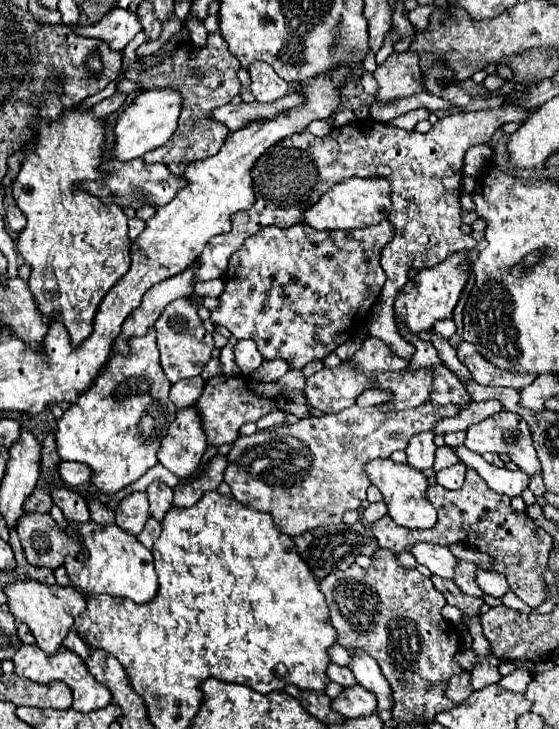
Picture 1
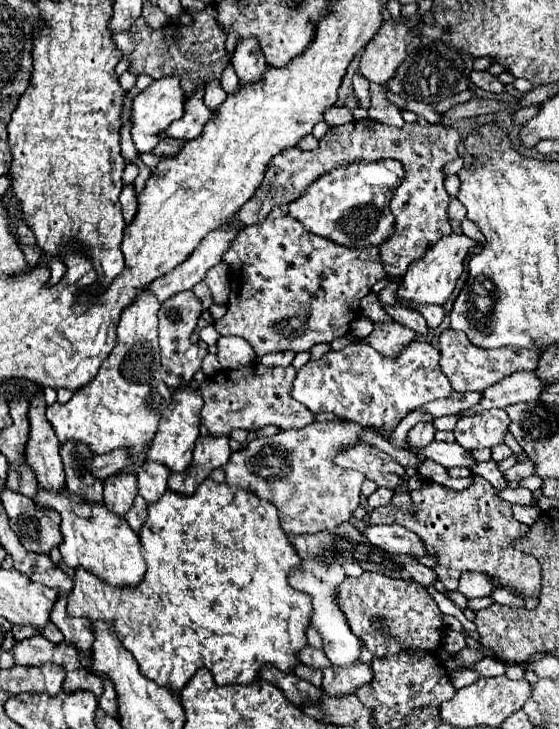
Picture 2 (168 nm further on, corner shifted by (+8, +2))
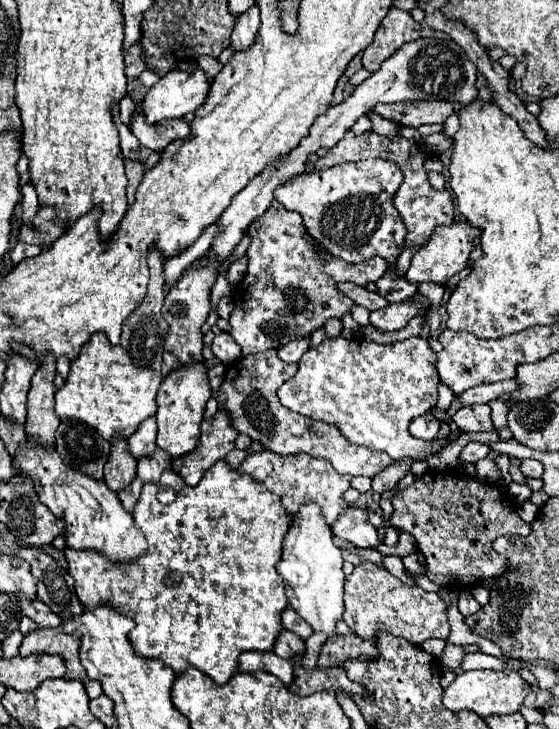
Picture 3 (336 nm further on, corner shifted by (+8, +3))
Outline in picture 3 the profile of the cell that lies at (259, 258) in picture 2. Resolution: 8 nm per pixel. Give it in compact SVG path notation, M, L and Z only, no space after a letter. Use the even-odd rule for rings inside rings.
M273 200L269 210L249 226L249 236L249 268L245 278L231 292L235 310L229 318L229 334L241 346L243 356L281 348L291 340L309 336L329 318L343 318L355 302L341 294L337 284L355 282L365 286L367 282L377 282L389 266L379 256L349 264L331 254L319 254L315 250L317 242L305 232L301 216L285 210L277 200Z

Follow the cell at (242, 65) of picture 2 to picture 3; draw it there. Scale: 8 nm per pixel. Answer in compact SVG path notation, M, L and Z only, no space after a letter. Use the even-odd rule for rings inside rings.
M257 4L251 6L247 12L243 12L237 20L235 20L235 28L233 28L233 34L231 34L231 46L239 52L239 50L245 50L253 44L255 40L255 34L259 30L259 8Z

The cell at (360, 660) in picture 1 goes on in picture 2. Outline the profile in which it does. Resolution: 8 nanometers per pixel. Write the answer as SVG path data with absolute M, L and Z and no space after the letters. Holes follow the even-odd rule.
M301 561L299 571L293 573L293 577L289 577L289 583L295 589L301 589L305 593L309 593L313 597L313 615L311 615L311 625L321 633L323 637L323 651L327 655L327 659L337 665L337 667L349 667L355 665L361 657L361 641L351 633L343 613L339 611L337 603L335 603L335 593L337 593L337 585L345 579L343 567L341 565L323 565L319 561Z

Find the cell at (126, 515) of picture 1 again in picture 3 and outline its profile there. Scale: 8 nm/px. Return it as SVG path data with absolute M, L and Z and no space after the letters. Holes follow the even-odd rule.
M113 440L111 452L105 464L105 482L111 490L119 492L135 478L137 460L129 456L129 448L125 448L125 440Z

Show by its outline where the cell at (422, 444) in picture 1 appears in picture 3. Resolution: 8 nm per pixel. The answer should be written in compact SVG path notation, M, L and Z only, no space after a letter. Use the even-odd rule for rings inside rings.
M423 414L423 416L417 416L411 420L409 432L421 440L435 440L437 432L439 432L439 424L441 422L435 420L431 414Z

